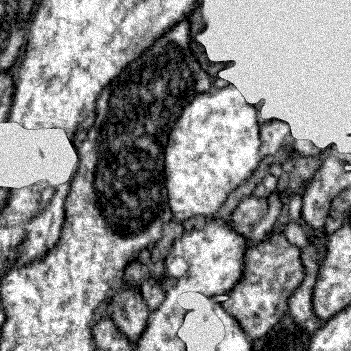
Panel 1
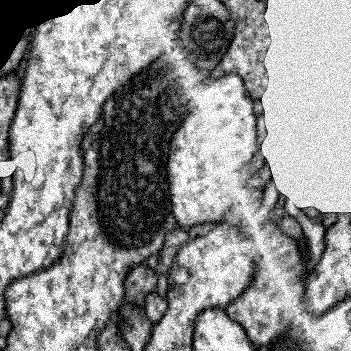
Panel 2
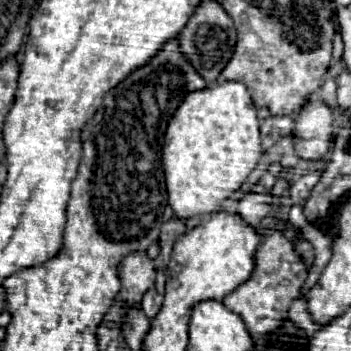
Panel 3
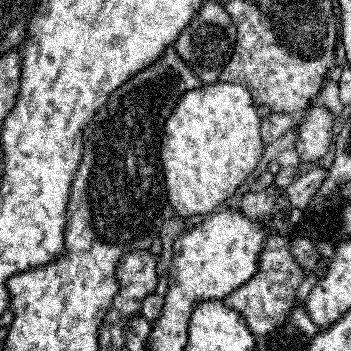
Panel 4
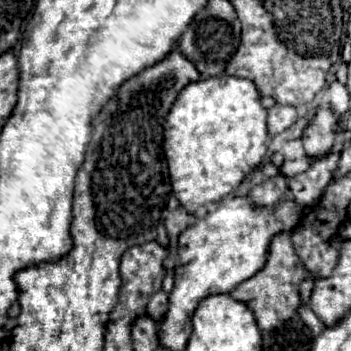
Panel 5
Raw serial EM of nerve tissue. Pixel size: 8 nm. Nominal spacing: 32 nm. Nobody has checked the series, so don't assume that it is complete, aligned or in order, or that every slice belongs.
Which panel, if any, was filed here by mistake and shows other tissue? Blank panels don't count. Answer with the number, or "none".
none

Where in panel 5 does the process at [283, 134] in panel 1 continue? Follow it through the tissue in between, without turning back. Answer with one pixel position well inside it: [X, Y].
[280, 118]

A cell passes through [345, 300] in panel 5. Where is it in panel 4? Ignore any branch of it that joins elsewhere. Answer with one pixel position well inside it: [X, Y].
[350, 277]

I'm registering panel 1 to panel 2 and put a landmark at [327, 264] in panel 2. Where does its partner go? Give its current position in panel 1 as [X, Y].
[330, 272]

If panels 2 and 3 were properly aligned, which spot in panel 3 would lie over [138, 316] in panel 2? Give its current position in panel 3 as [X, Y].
[135, 308]

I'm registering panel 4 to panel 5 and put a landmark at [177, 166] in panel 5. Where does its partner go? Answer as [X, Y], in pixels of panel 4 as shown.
[172, 172]

